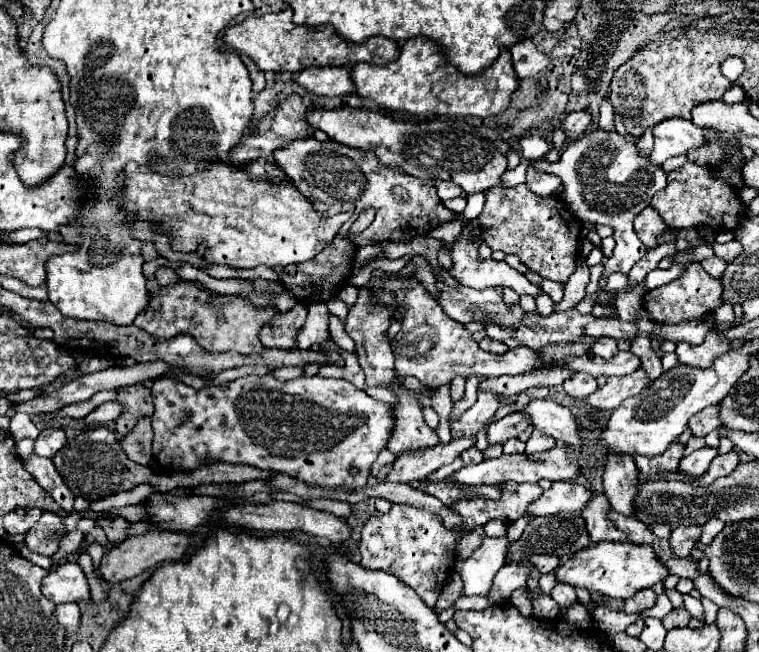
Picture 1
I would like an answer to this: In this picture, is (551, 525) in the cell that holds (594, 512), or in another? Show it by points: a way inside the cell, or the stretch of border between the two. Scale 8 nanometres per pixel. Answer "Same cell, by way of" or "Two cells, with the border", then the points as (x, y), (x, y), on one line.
Two cells, with the border (582, 513), (583, 518), (586, 522), (587, 532), (589, 533), (592, 543)

